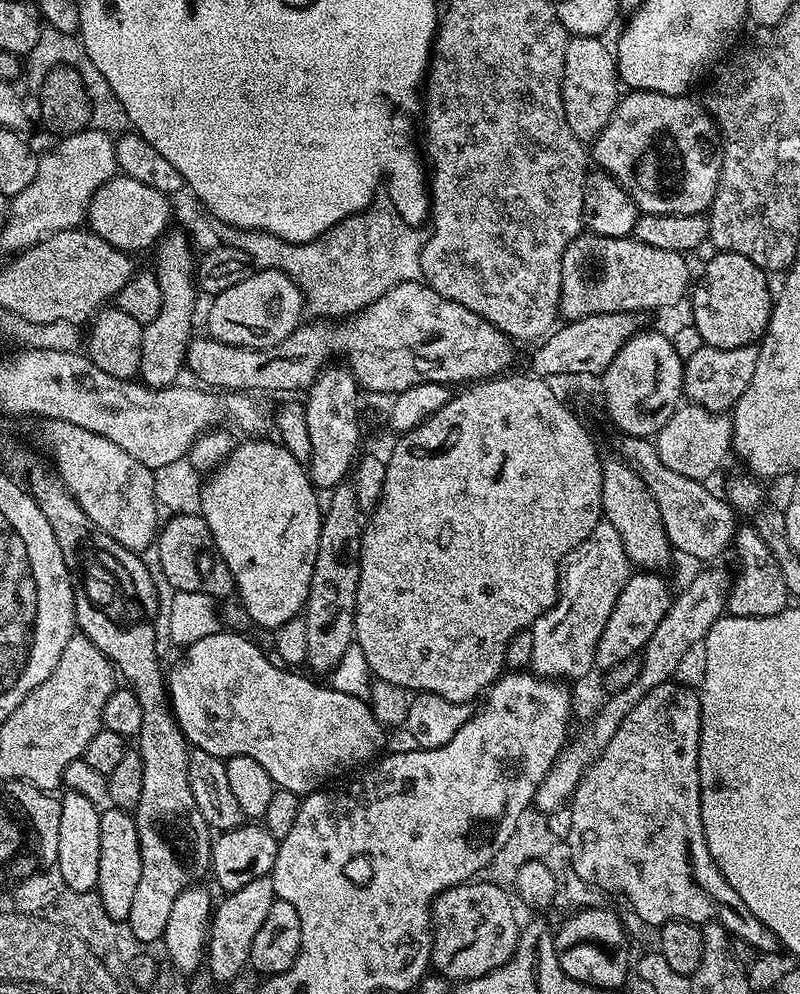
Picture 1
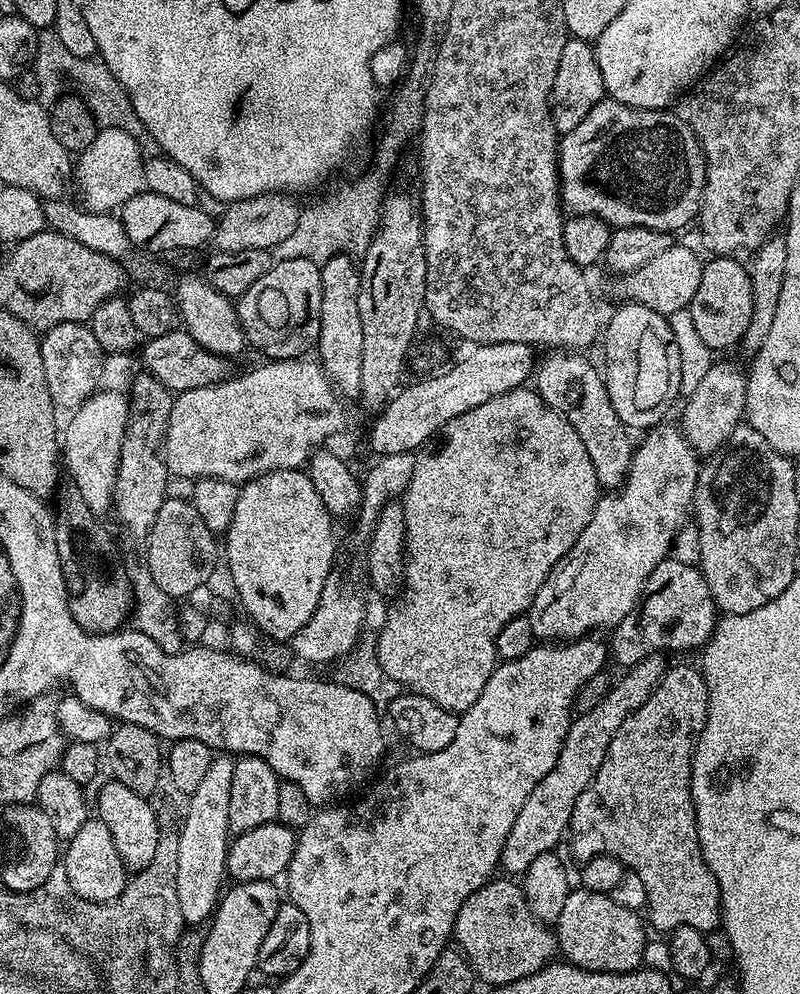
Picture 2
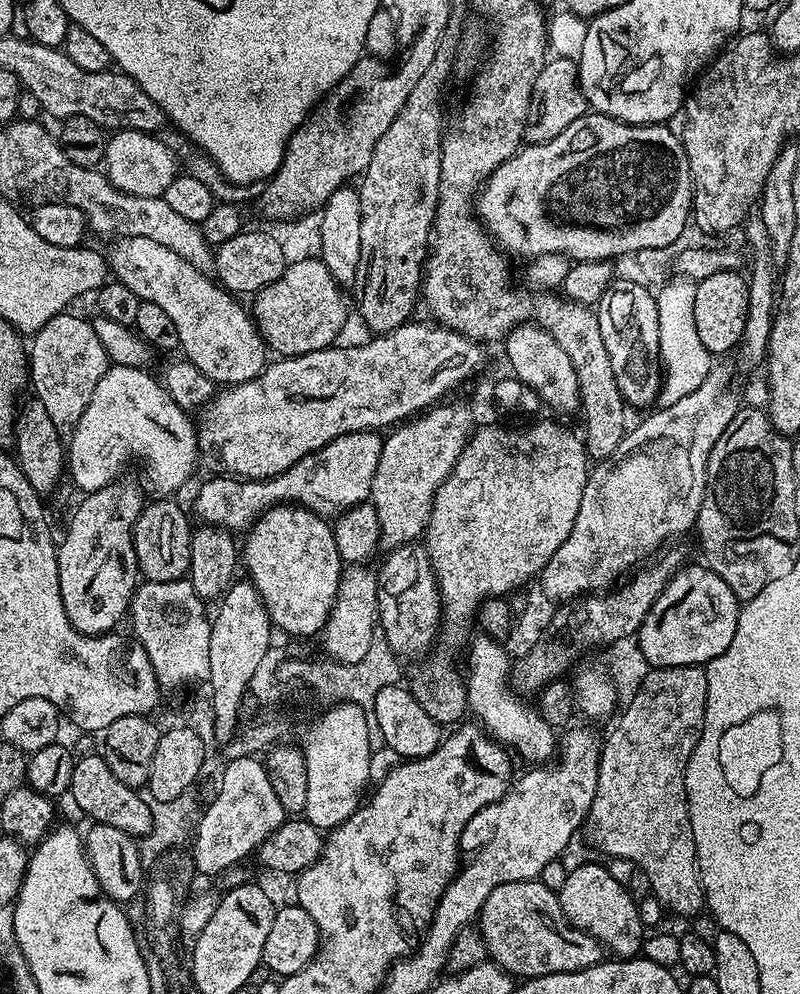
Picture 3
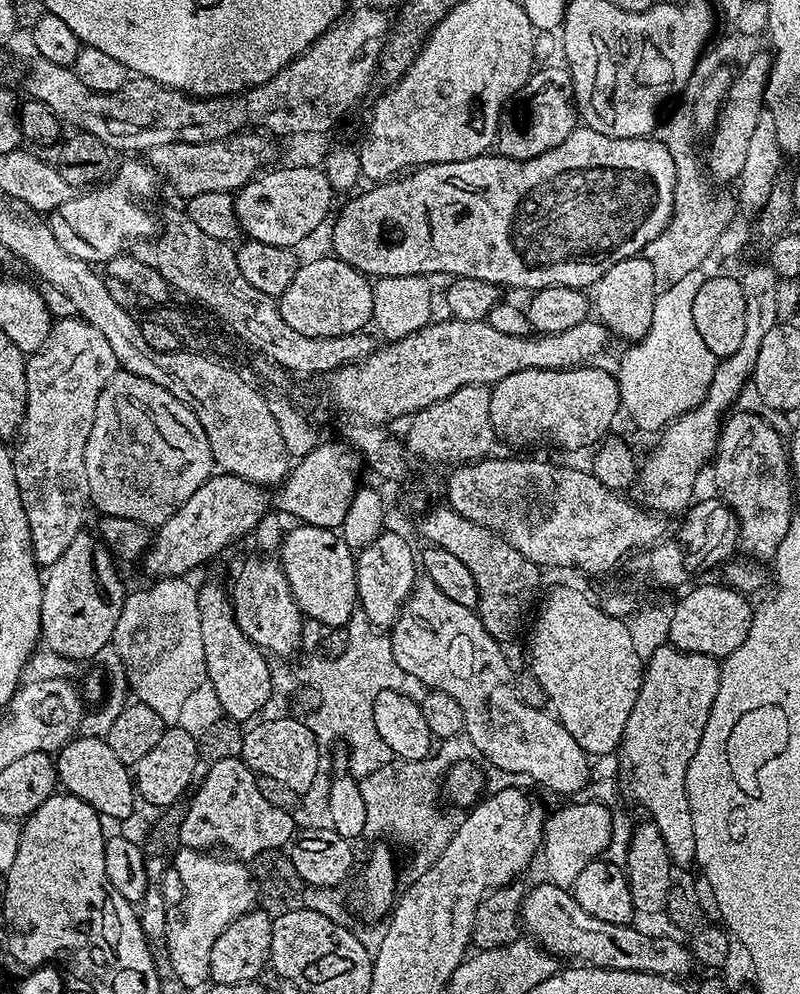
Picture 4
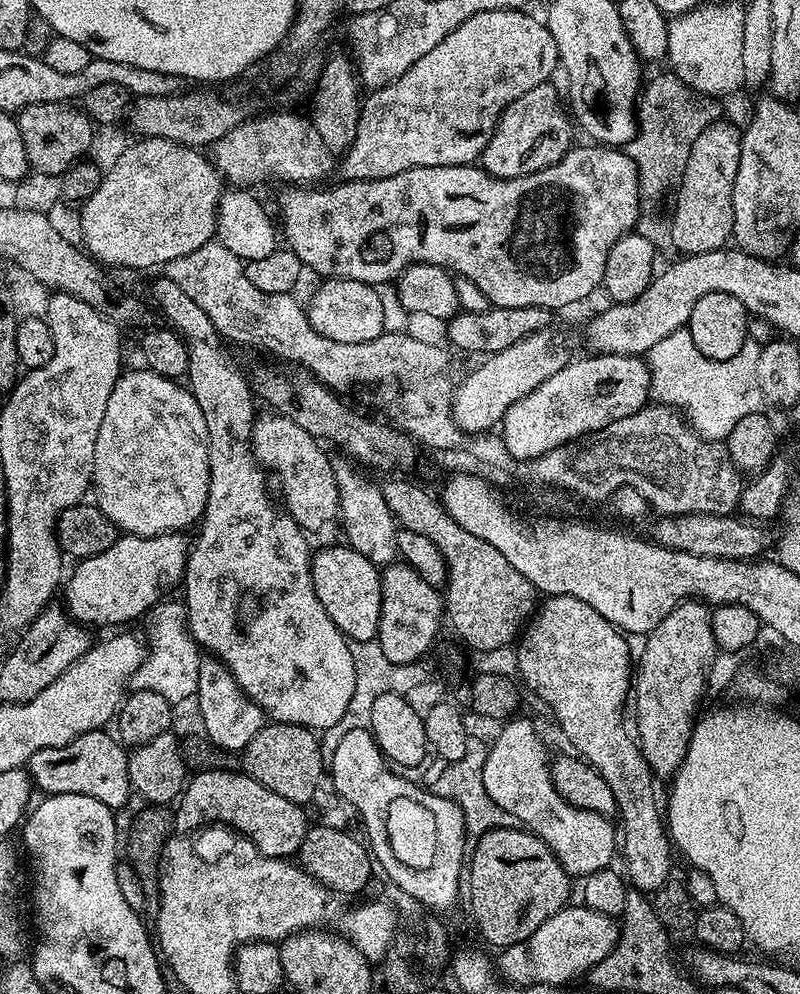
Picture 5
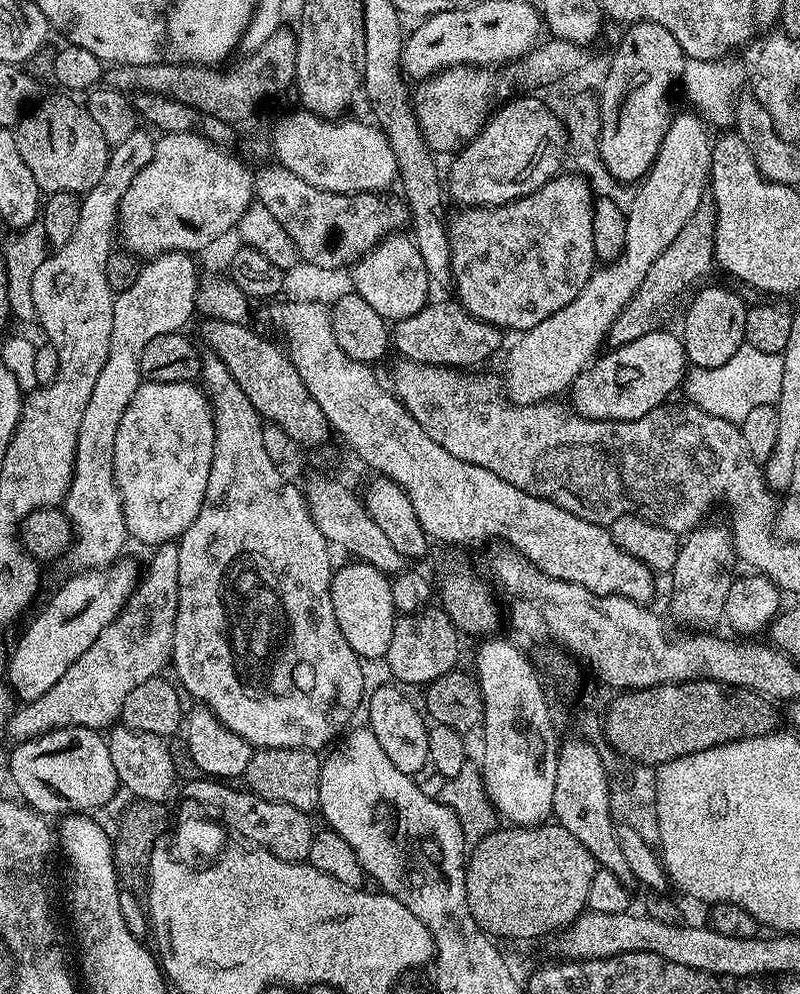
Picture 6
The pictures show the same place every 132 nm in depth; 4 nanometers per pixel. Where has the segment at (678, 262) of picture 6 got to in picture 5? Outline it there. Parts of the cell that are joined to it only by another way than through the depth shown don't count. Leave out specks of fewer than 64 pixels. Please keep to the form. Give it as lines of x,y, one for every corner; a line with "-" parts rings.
721,118
698,134
690,148
686,166
678,176
680,193
676,196
676,209
670,221
671,247
684,256
702,254
725,247
732,235
732,195
734,178
738,174
740,157
739,127
727,124

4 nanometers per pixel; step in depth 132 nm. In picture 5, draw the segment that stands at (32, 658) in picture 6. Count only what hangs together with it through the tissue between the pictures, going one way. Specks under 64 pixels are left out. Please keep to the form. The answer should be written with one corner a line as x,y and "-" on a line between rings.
167,532
166,534
162,534
161,536
129,536
127,534
117,535
116,541
114,542
114,546
110,546
110,550
102,550
102,554
94,554
90,558
86,558
85,560
79,561
75,566
76,569
71,572
67,577
66,583
62,588
62,596
64,592
64,601
62,601
63,607
66,609
69,616
71,616
77,623
93,626
92,624
120,624
116,626
128,626
131,620
136,620
140,615
143,617
145,614
148,614
152,611
152,609
159,604
161,601
165,599
169,594
168,591
171,590
172,587
179,585
184,578
184,568
188,565
188,550
190,547
190,540
187,535
178,533
178,532

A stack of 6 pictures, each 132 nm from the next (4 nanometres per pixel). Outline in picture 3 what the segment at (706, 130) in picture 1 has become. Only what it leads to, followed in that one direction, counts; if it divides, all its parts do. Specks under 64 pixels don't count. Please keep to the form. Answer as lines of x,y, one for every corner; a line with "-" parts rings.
587,111
578,122
570,122
558,138
550,138
550,142
541,144
525,143
519,152
514,153
502,166
492,172
492,177
486,181
478,193
474,208
480,222
487,228
497,245
503,246
509,253
521,252
527,258
535,258
545,252
562,254
573,262
581,260
616,260
622,255
630,255
636,251
646,251
649,248
671,249
672,243
684,232
684,227
690,224
692,212
692,175
690,162
686,158
686,150
682,146
679,135
668,129
667,123
662,124
627,124
621,120
610,118
601,112

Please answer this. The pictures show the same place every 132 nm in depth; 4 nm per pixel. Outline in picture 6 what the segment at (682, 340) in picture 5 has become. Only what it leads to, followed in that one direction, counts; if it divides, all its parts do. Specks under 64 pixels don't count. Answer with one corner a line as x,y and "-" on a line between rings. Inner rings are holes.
743,343
730,358
730,362
722,362
722,366
689,367
682,381
682,388
683,391
688,391
687,399
706,414
714,414
731,424
739,425
746,414
753,412
756,407
775,405
778,394
782,394
783,361
783,355
764,354
748,343
-
740,376
756,376
756,380
748,380
740,385

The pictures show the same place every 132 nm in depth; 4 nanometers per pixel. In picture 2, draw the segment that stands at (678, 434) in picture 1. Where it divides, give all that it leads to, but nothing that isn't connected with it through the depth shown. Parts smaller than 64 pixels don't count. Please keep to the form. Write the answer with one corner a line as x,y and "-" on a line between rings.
713,362
710,370
706,370
706,375
702,377
702,382
698,382
698,390
694,390
694,394
683,401
684,413
678,419
678,424
696,453
717,452
745,419
747,381
747,375
741,369
739,372
734,365

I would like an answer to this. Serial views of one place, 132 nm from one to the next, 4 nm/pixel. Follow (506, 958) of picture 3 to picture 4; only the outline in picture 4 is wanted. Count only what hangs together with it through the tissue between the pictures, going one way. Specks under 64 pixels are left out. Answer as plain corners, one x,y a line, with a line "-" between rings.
547,882
537,888
528,888
520,903
520,922
535,943
551,956
564,962
579,962
593,968
613,968
633,972
649,972
659,976
684,978
694,961
687,943
679,944
668,936
647,936
632,924
611,924
586,914
574,899
571,891

